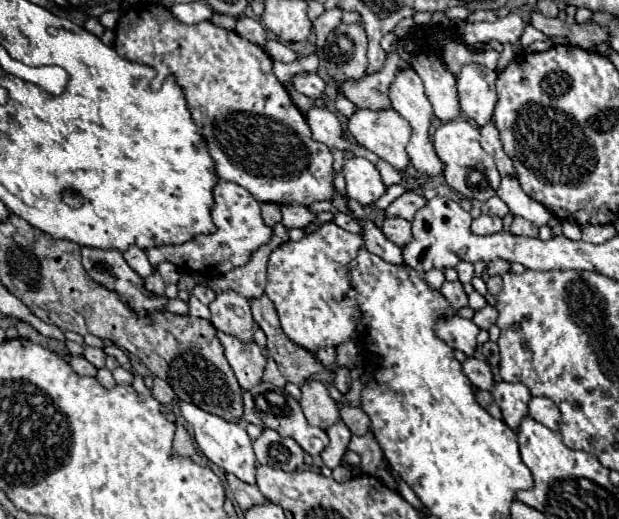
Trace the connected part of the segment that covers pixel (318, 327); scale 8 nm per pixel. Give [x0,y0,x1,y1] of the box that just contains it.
[266,222,364,362]

